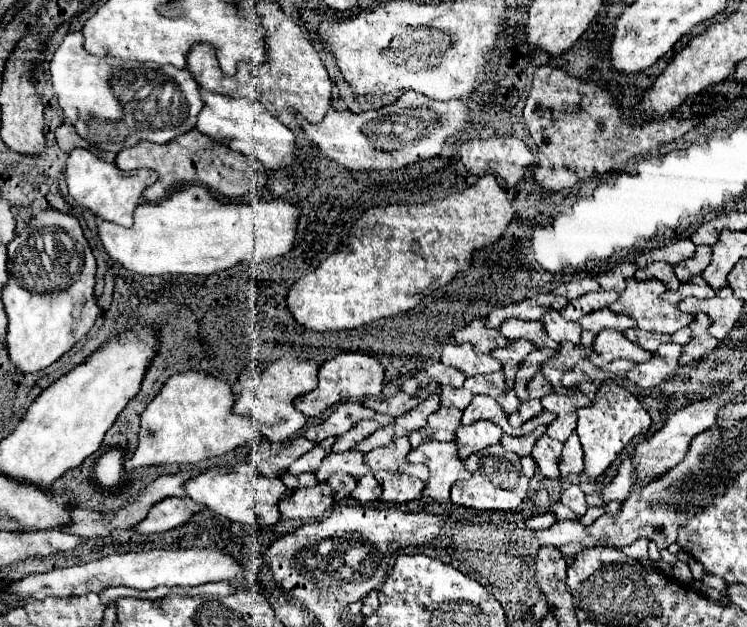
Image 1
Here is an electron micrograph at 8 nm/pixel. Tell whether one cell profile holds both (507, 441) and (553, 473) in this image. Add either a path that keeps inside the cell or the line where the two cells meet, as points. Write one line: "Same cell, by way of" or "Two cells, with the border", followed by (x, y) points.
Two cells, with the border (531, 454), (531, 451), (533, 450), (535, 443), (539, 440), (539, 437), (542, 437), (544, 434), (546, 434)

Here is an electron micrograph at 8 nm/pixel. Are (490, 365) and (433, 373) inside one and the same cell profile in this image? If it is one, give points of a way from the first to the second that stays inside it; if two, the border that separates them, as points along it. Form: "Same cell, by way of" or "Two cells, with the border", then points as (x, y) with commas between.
Two cells, with the border (440, 360), (445, 365), (457, 368), (459, 369), (459, 371), (462, 371), (466, 375), (466, 378)

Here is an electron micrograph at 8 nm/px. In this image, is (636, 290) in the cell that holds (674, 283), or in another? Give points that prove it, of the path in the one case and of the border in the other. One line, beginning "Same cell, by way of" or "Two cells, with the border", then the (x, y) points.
Two cells, with the border (634, 276), (638, 280), (645, 280), (650, 278), (660, 279), (661, 281), (663, 281), (663, 283), (667, 284), (668, 290)

